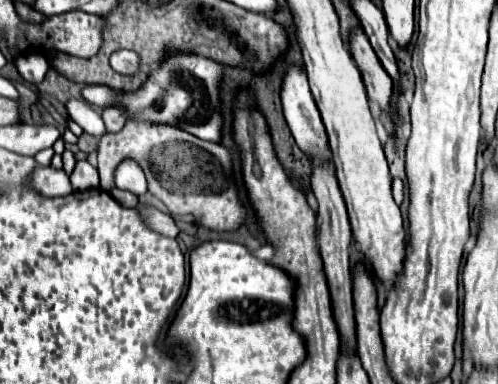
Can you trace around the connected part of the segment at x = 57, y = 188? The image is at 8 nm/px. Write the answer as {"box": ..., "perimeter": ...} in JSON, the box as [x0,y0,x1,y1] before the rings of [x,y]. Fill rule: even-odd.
{"box":[31,166,73,196],"perimeter":[[[37,166],[31,178],[31,186],[43,196],[67,196],[73,192],[65,170],[55,170],[51,166]]]}

